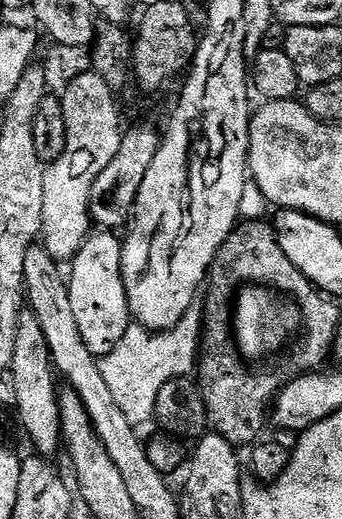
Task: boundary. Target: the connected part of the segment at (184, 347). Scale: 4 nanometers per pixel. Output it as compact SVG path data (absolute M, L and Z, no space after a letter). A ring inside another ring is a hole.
M200 311L186 312L174 328L167 332L150 332L142 324L130 323L127 334L119 338L119 346L111 354L100 357L103 382L111 389L119 410L127 417L127 422L142 426L154 419L155 398L167 382L188 377L197 367L197 357L201 347Z

